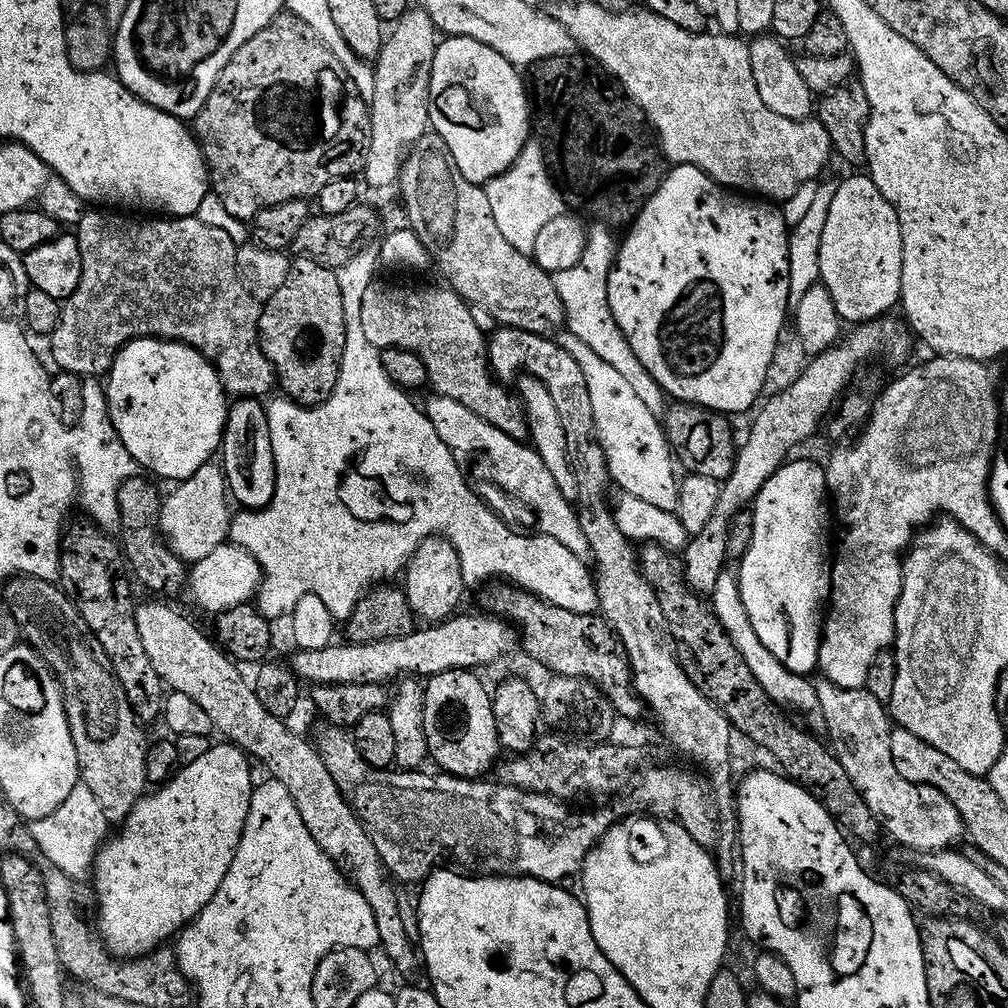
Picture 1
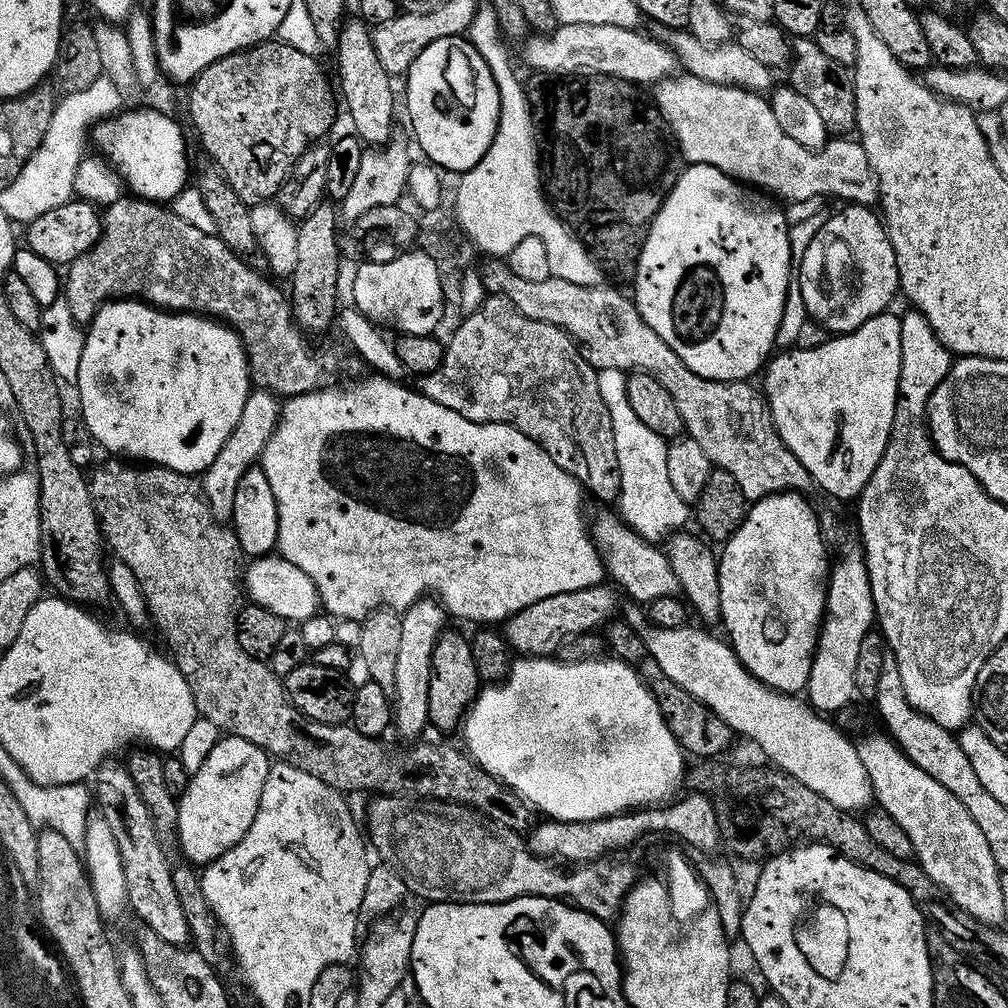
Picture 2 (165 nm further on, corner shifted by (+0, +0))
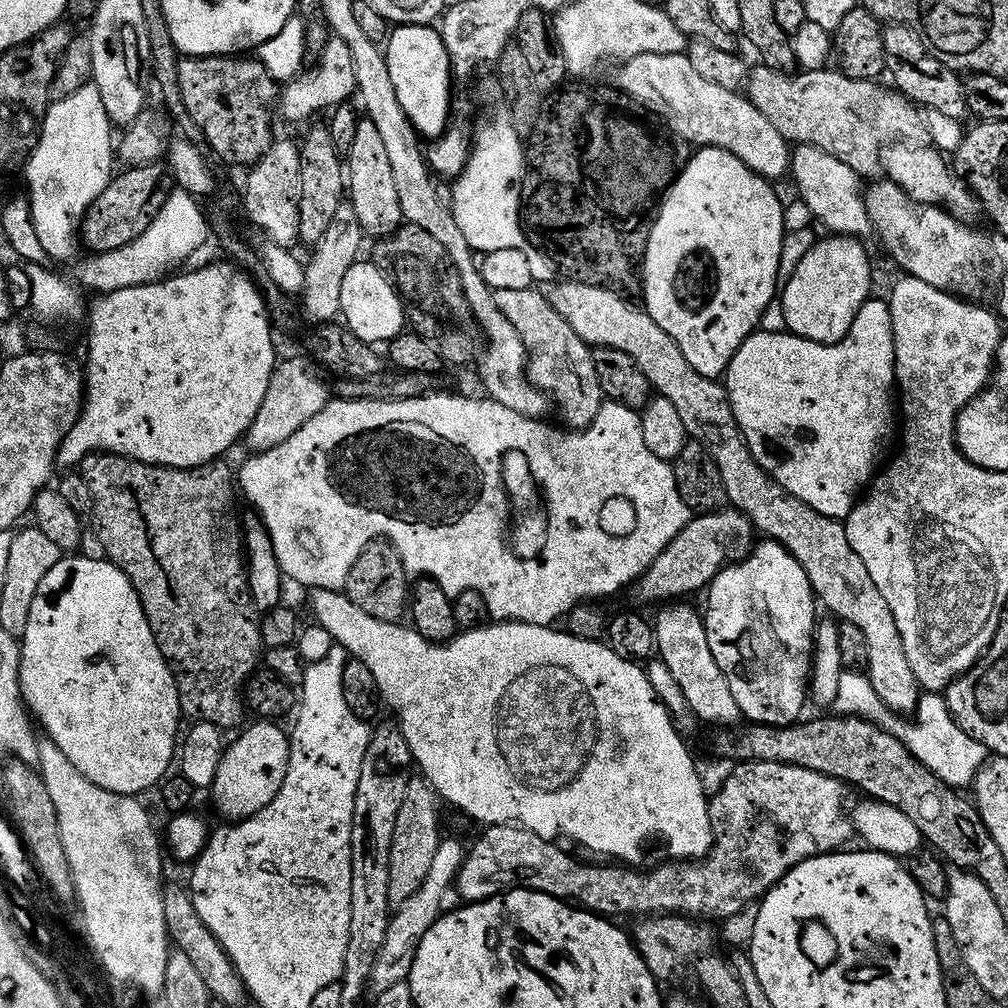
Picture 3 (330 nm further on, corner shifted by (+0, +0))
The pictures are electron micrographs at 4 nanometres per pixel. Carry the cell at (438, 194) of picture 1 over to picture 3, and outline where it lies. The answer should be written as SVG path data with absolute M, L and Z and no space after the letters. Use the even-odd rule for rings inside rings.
M571 278L565 281L565 284L557 283L555 285L557 288L550 292L550 303L554 306L554 310L558 310L562 318L566 318L574 334L578 334L578 338L582 338L585 344L597 348L613 348L630 354L630 358L638 362L638 370L646 374L649 385L659 395L674 402L674 410L678 410L679 416L682 417L682 426L686 426L689 437L706 446L706 450L714 458L718 474L722 474L722 486L726 486L728 504L738 509L757 533L764 532L760 534L769 540L776 540L783 548L788 549L788 552L794 554L794 558L798 558L802 570L806 570L806 578L810 578L817 601L823 607L825 604L833 612L829 612L833 617L839 618L845 624L858 626L858 630L862 630L863 636L866 637L868 655L866 675L870 686L874 686L874 694L878 694L878 698L882 698L882 702L894 714L915 713L922 689L914 678L914 670L910 670L910 661L906 658L906 650L902 646L902 634L898 634L898 622L894 622L894 614L890 614L890 605L886 603L886 598L882 598L878 586L874 586L874 581L870 579L862 558L854 554L850 538L846 538L843 523L837 517L818 514L814 506L806 506L806 502L791 496L786 489L778 486L778 482L774 482L772 476L767 476L760 469L758 462L750 454L744 435L736 425L732 407L728 404L728 392L723 383L711 376L700 376L698 370L694 370L694 366L686 362L686 354L682 354L678 342L674 342L674 338L670 338L670 334L666 334L666 330L662 330L662 326L658 326L658 322L654 322L654 318L650 318L650 314L643 307L635 308L628 301L631 299L625 298L619 292L590 286Z

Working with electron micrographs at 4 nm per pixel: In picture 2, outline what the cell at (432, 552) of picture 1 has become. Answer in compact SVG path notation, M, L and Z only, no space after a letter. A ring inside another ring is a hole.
M421 598L402 613L402 639L398 646L398 663L394 666L394 693L392 700L392 724L394 732L405 736L412 742L423 728L429 727L428 707L430 706L430 670L432 669L432 651L441 632L446 627L444 605L436 598Z

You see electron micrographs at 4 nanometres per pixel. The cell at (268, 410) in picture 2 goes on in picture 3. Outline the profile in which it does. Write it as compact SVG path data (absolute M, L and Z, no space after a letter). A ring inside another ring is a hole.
M303 355L300 356L293 360L281 359L272 369L266 394L262 394L262 406L258 406L258 414L254 414L246 433L246 441L253 453L265 452L286 442L298 426L306 426L306 422L310 422L310 418L328 404L330 393L327 386L312 373L313 365Z

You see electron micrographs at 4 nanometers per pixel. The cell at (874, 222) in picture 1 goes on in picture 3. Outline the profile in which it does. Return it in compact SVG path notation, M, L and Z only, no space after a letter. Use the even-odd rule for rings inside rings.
M839 234L825 237L806 250L802 262L794 266L794 274L783 281L778 299L787 331L819 344L837 344L850 330L858 310L870 299L872 264L857 237Z

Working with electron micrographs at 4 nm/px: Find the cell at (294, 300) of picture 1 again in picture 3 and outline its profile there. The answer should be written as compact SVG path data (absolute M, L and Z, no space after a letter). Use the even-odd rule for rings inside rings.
M320 122L316 124L304 136L304 141L299 141L300 149L300 173L302 174L302 190L300 191L300 201L298 202L298 234L300 235L299 243L301 245L314 246L326 234L326 226L330 218L334 218L334 210L346 196L346 168L342 163L342 154L334 146L330 138L330 130L327 123Z

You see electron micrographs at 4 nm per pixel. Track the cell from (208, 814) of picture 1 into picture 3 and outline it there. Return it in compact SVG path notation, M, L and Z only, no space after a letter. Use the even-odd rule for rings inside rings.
M276 722L256 723L260 724L249 723L243 729L245 732L233 744L231 741L225 747L222 762L218 762L218 774L214 774L210 795L217 810L228 822L245 820L258 814L258 810L262 810L262 806L266 806L274 794L278 794L282 778L286 778L289 733L285 729L283 732Z

